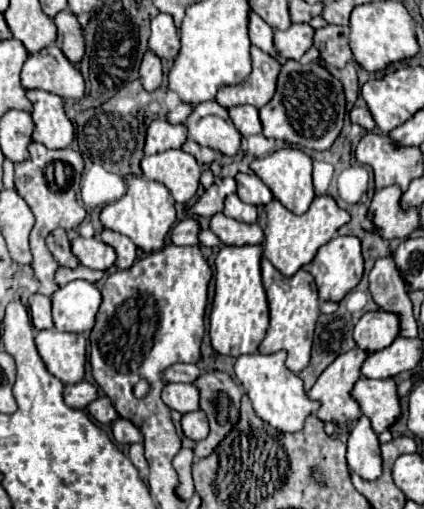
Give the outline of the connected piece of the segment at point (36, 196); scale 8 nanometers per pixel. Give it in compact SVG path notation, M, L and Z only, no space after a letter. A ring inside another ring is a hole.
M30 143L28 151L30 151L30 157L16 165L16 191L28 203L32 213L36 215L36 223L34 225L38 225L38 233L50 233L56 227L64 227L66 231L78 227L82 223L82 219L86 217L86 209L78 203L80 175L82 175L82 169L84 169L82 155L70 147L62 149L62 151L50 151L44 145L38 145L38 143ZM56 159L68 163L70 169L72 169L72 179L70 179L70 183L68 183L68 187L64 191L52 191L48 187L46 177L44 177L46 165L50 161L56 161Z

